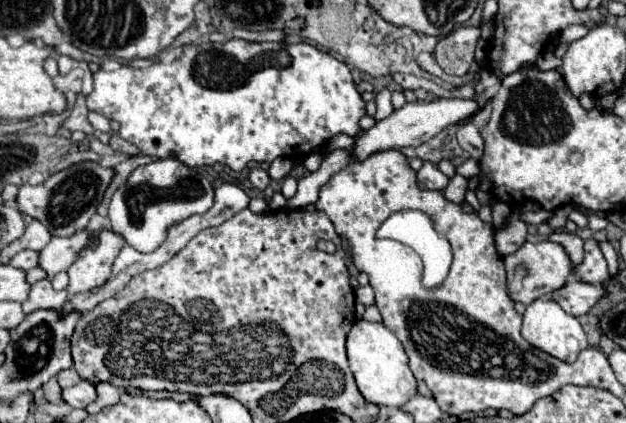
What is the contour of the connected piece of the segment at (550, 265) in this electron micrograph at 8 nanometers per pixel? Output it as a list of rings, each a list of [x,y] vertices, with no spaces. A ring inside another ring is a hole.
[[[539,241],[539,243],[525,243],[521,245],[521,249],[517,249],[511,255],[503,257],[505,261],[505,269],[507,269],[507,285],[509,285],[509,295],[513,301],[521,301],[525,305],[533,303],[535,299],[543,297],[543,295],[551,295],[553,291],[561,289],[567,281],[567,277],[573,273],[573,263],[567,255],[567,251],[563,249],[563,245],[555,243],[555,241]],[[517,267],[525,269],[525,277],[517,275]]]

